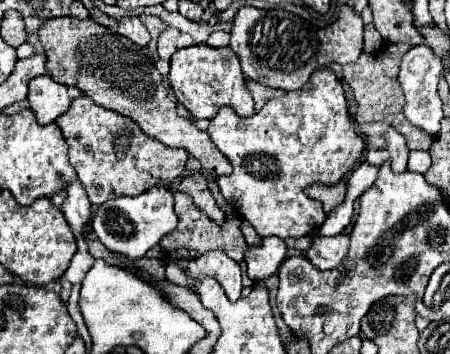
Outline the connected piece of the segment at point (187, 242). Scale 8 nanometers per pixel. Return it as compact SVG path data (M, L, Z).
M174 192L174 210L178 216L178 226L176 226L176 230L172 230L172 234L168 234L168 238L164 238L164 242L160 242L164 256L168 260L186 260L186 258L190 260L190 258L202 256L204 252L210 252L210 250L222 250L236 262L244 260L248 244L242 236L242 230L240 230L242 220L238 216L228 216L222 224L216 224L216 222L212 222L212 218L208 218L208 214L200 212L200 208L194 206L194 202L188 194L182 194L182 192Z

